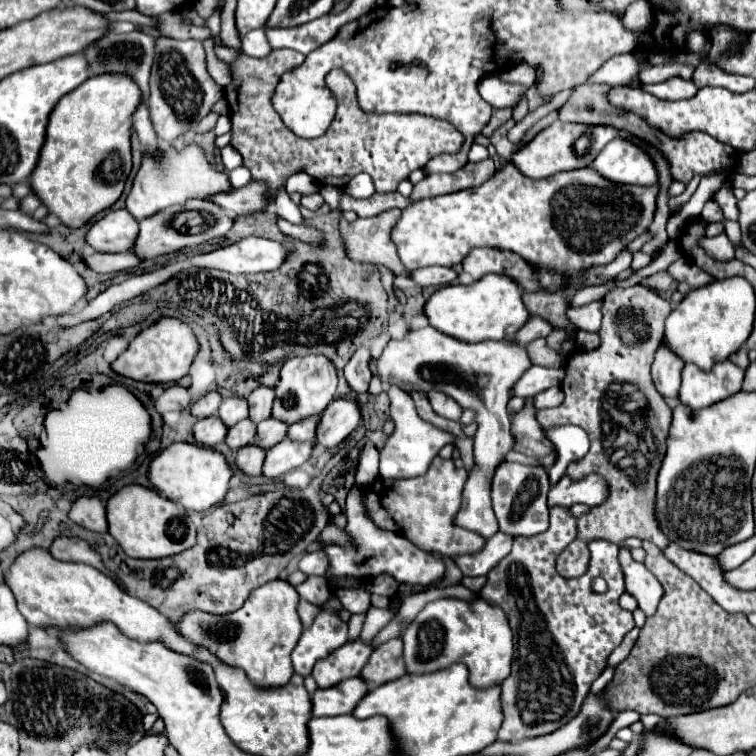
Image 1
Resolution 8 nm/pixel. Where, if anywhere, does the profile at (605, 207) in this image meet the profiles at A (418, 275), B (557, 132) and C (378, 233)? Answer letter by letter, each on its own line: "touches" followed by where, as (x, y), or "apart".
A: touches (430, 265)
B: touches (545, 177)
C: touches (395, 244)

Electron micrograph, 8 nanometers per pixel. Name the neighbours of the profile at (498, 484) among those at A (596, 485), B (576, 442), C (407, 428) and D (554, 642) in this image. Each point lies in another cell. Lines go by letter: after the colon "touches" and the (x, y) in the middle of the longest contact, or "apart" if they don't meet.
A: touches (547, 497)
B: touches (548, 478)
C: apart
D: touches (538, 533)

